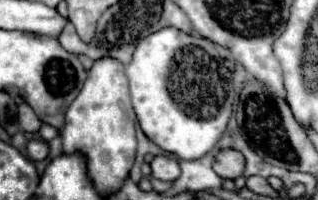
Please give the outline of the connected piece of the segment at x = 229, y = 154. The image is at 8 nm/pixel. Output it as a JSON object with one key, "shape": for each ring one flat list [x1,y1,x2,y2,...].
{"shape":[[221,149,215,157,213,169,219,177,223,179,235,179,239,175,243,175,245,169,245,157,241,151,235,149]]}

